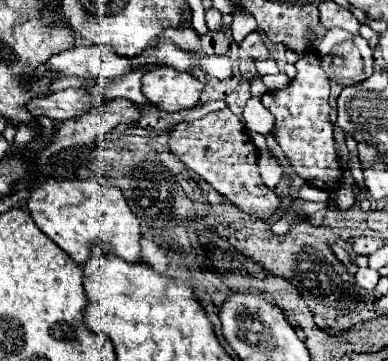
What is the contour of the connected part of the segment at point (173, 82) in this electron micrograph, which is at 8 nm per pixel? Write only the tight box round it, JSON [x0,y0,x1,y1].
[143,67,203,111]

